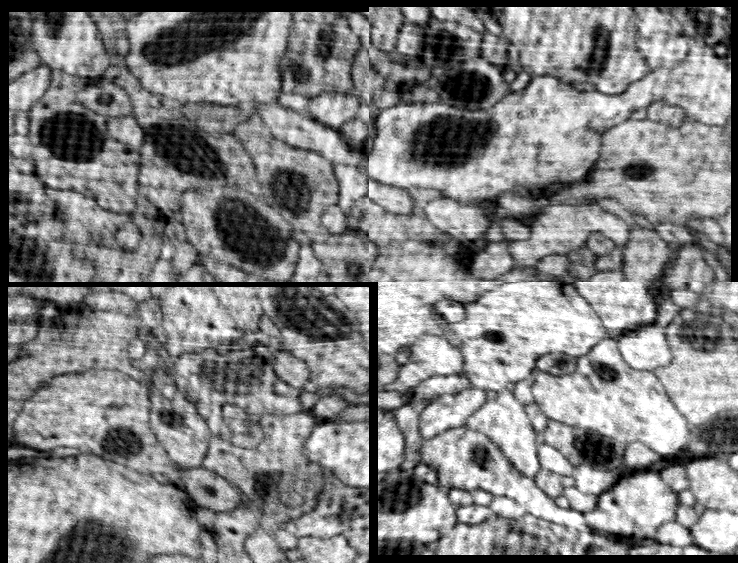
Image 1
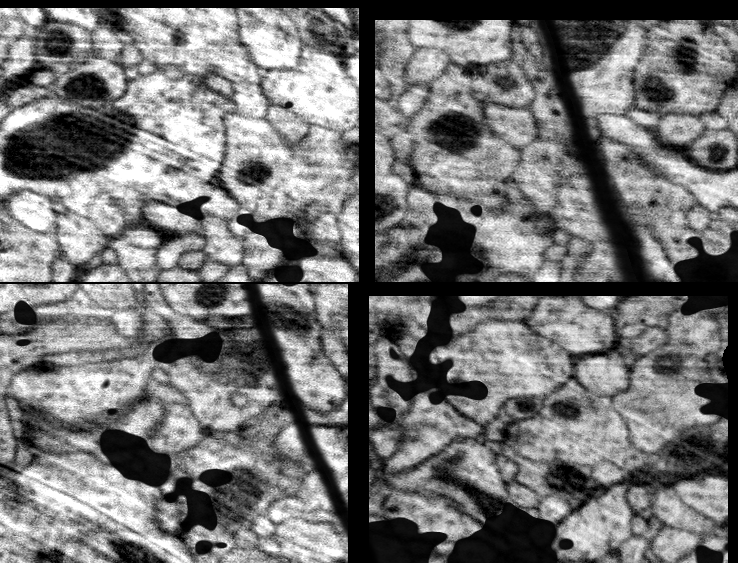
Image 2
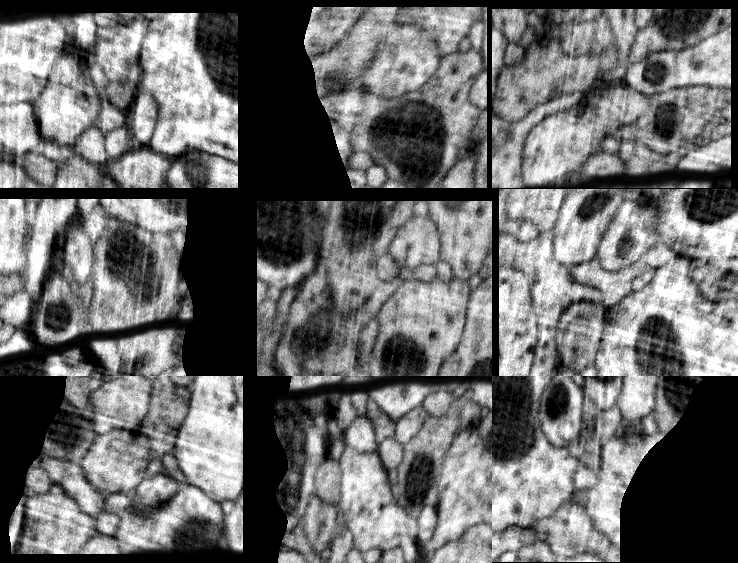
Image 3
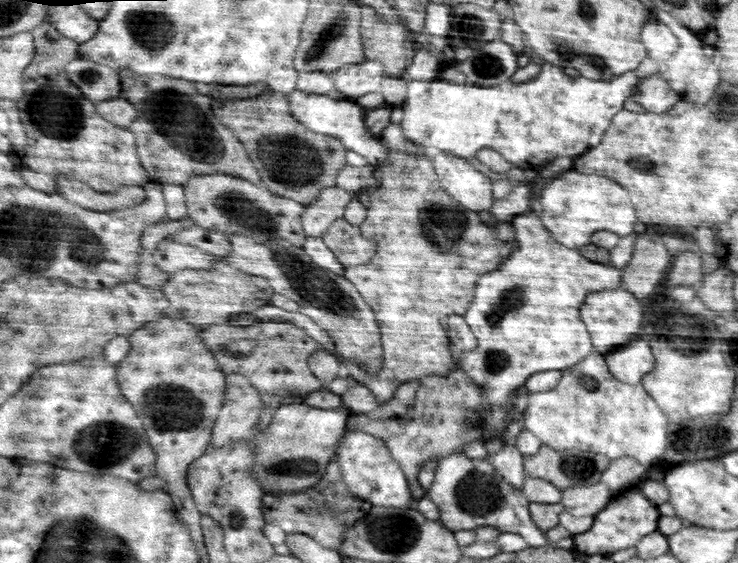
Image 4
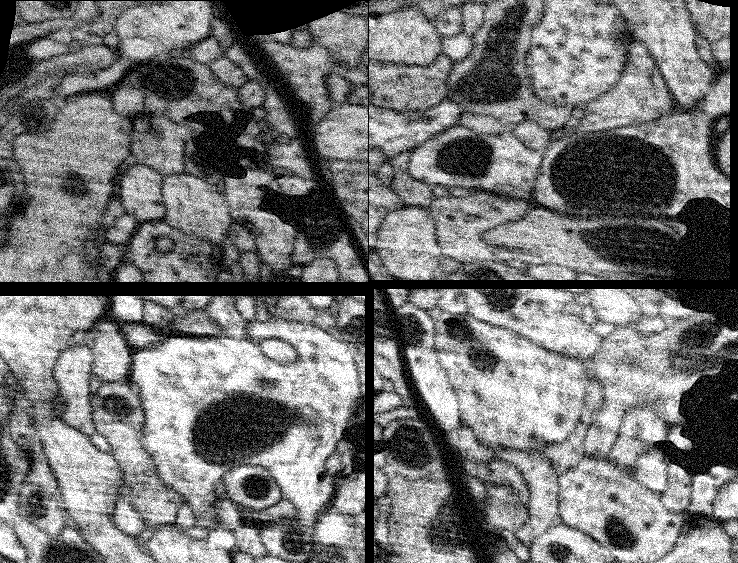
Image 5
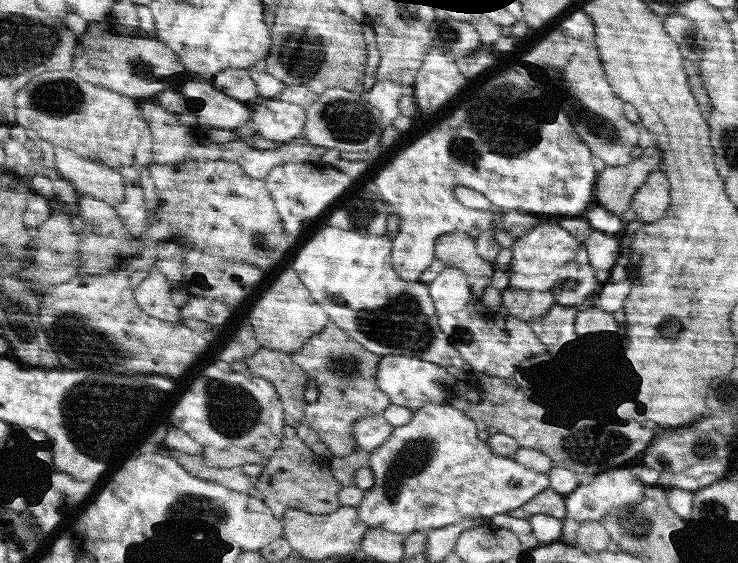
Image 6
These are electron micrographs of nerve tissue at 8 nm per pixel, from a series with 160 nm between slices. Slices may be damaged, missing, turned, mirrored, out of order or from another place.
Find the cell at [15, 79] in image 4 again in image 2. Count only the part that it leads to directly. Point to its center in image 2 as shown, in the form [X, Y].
[429, 63]

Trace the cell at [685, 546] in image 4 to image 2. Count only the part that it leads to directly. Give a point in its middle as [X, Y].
[671, 545]

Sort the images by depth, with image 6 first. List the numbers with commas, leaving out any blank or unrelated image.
6, 5, 3, 2, 1, 4

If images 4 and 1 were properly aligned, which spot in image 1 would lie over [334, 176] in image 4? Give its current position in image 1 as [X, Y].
[334, 205]

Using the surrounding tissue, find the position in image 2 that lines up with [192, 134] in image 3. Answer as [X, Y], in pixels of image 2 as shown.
[202, 179]

